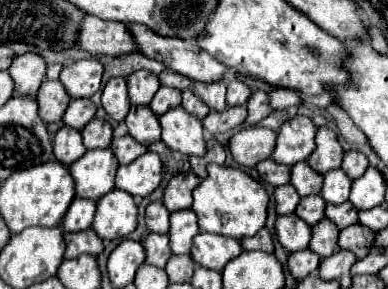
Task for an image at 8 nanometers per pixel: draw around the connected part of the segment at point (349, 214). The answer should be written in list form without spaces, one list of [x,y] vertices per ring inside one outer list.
[[[343,202],[343,204],[339,204],[339,206],[327,204],[325,214],[327,214],[327,218],[331,218],[341,230],[347,228],[347,226],[351,226],[351,224],[357,224],[357,222],[359,222],[359,218],[357,218],[359,210],[357,210],[351,202]]]

